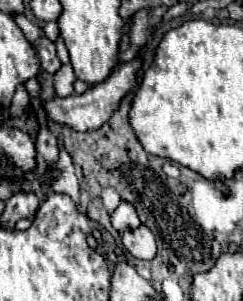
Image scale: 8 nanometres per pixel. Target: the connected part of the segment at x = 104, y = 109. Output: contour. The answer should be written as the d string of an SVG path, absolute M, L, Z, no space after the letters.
M131 61L127 65L123 65L121 69L113 71L109 79L105 79L105 83L99 83L91 89L87 89L85 93L81 95L69 95L65 99L59 99L59 97L53 97L49 103L43 101L43 109L45 113L49 115L49 119L57 121L57 123L65 123L65 125L71 125L73 129L77 131L89 131L93 127L101 127L101 123L105 123L105 119L109 119L109 115L113 113L113 103L119 103L135 85L135 75L137 75L137 69L141 67L139 61Z

